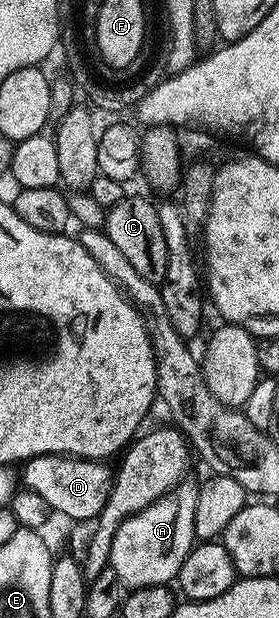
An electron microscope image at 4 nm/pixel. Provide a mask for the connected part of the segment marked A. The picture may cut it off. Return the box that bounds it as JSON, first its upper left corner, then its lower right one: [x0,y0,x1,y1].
[109,490,199,588]

